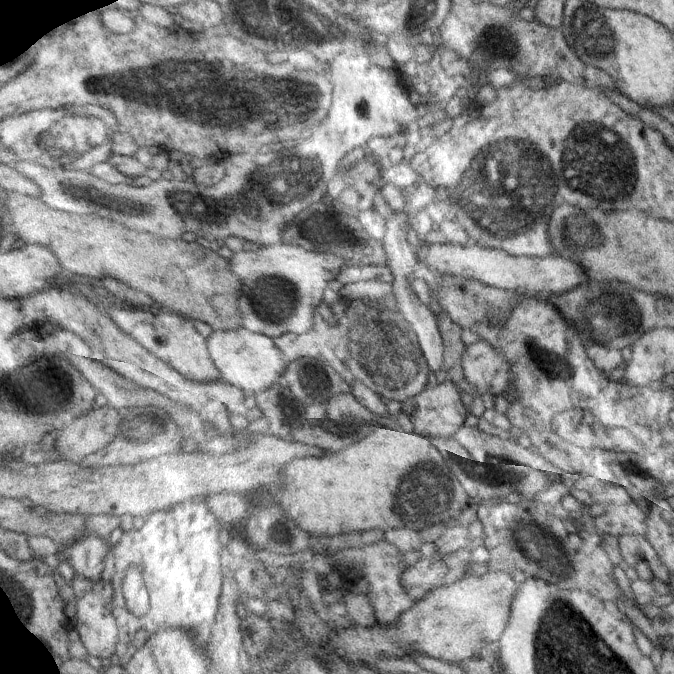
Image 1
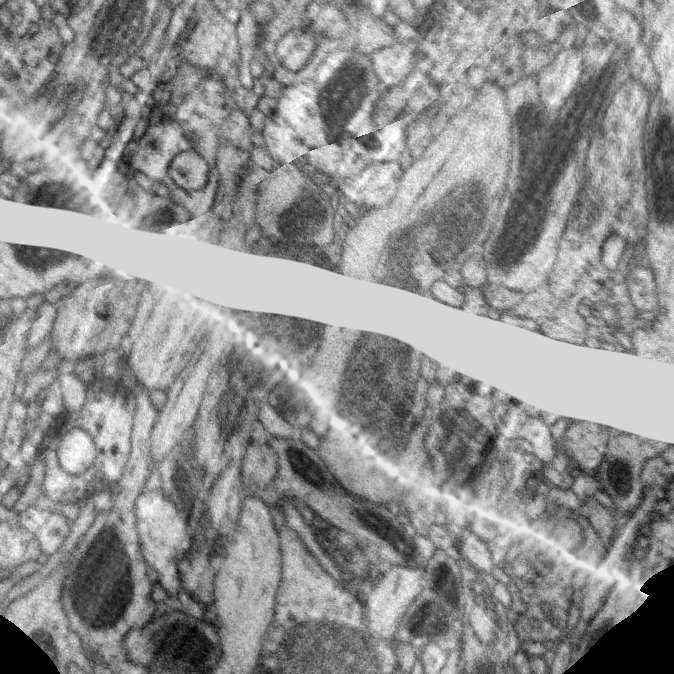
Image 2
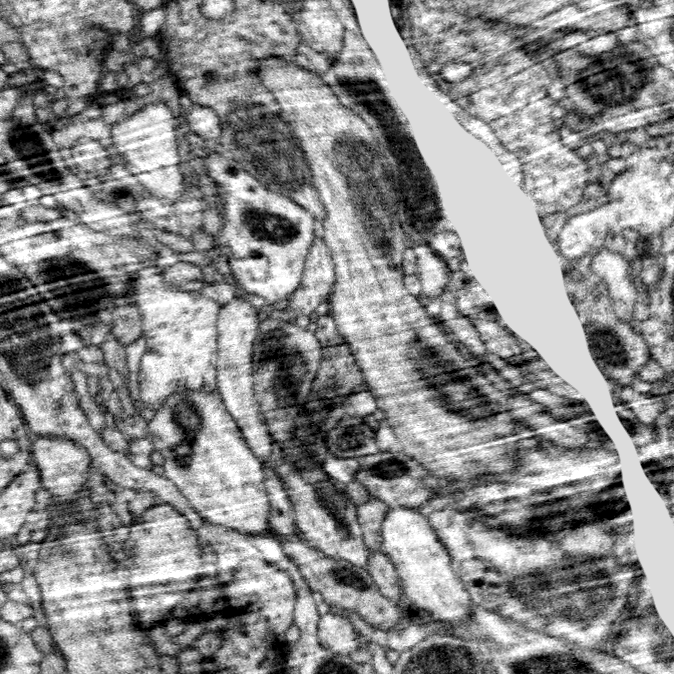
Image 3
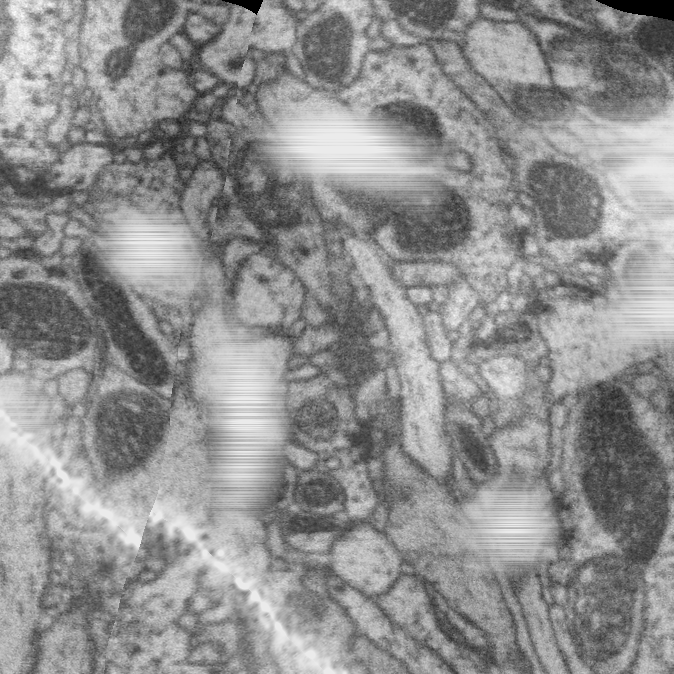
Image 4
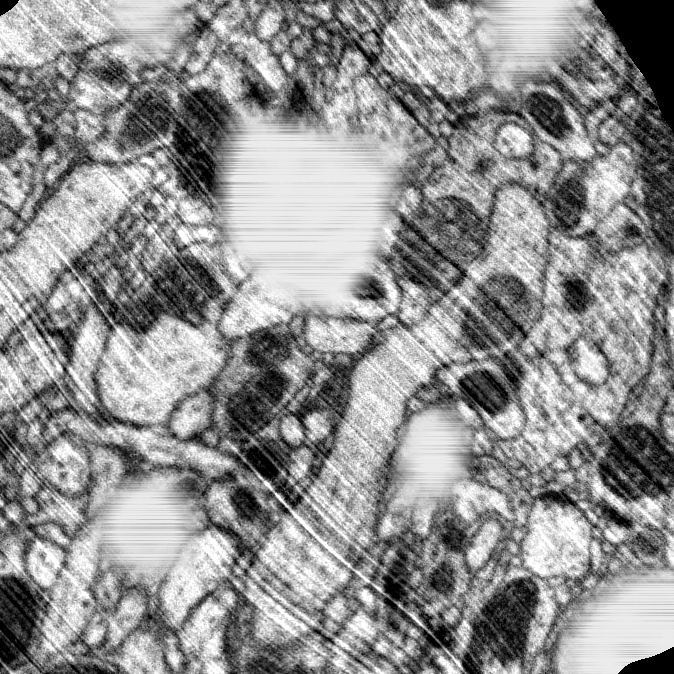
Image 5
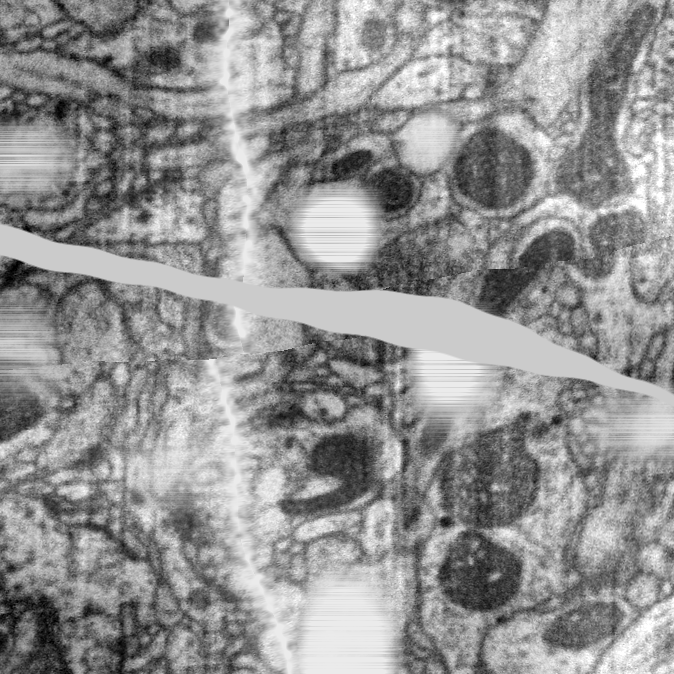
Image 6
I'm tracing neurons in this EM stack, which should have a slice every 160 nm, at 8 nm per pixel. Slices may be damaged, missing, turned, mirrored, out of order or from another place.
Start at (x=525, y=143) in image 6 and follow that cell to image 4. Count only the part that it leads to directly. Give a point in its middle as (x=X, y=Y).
(x=422, y=402)

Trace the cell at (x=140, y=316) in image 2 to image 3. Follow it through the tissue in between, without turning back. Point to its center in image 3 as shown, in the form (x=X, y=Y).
(x=221, y=477)

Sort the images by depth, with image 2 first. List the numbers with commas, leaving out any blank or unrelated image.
2, 3, 5, 4, 1, 6

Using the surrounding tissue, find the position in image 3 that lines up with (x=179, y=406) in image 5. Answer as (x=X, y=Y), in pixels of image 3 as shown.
(x=259, y=468)

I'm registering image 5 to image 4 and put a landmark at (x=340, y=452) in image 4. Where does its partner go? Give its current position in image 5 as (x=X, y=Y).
(x=313, y=444)

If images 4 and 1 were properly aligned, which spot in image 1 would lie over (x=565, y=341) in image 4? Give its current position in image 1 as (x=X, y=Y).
(x=368, y=114)

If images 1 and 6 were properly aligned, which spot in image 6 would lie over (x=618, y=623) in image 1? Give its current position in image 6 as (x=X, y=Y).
(x=1, y=464)

